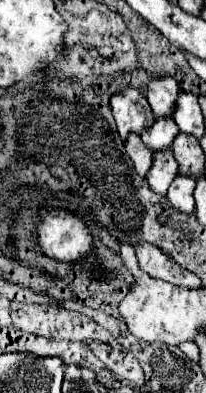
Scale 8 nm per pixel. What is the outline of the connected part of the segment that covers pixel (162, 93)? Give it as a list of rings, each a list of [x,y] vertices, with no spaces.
[[[152,79],[148,83],[148,103],[154,111],[154,117],[174,117],[176,99],[180,95],[180,87],[174,79]]]

